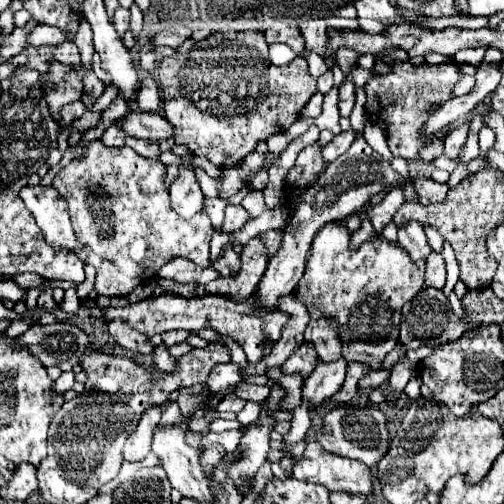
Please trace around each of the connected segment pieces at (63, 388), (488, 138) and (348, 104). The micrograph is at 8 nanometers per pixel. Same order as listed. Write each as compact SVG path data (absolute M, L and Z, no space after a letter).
M63 372L63 374L55 380L55 390L63 394L63 392L67 392L67 390L73 386L73 382L75 382L73 372Z
M481 128L479 132L479 146L481 146L481 154L489 152L493 148L495 142L495 132L491 128Z
M347 82L339 88L339 114L349 116L355 106L355 84Z

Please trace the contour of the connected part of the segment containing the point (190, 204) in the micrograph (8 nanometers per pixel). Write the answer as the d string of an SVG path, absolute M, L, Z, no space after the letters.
M179 168L179 176L171 182L171 206L179 216L195 216L203 208L203 194L191 170Z

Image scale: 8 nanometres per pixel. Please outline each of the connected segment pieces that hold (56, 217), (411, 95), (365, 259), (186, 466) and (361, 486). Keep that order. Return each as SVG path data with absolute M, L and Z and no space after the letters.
M23 186L23 190L19 190L19 196L33 212L51 246L61 246L67 250L75 250L77 246L81 246L71 226L67 202L53 186Z
M393 62L389 64L391 74L375 74L365 84L367 92L367 116L371 122L379 124L383 132L387 134L387 144L393 156L401 156L407 160L417 160L423 146L427 146L431 140L423 142L419 130L423 128L427 120L427 106L435 102L445 102L451 96L453 84L459 82L459 64L423 64L413 66L411 62Z
M359 214L345 218L345 222L331 222L319 228L297 294L307 306L311 318L335 318L339 328L349 328L349 338L355 342L345 348L345 358L355 360L353 354L361 358L359 340L381 344L385 358L399 338L403 304L423 288L425 262L413 262L397 242L389 242L383 236L363 242L357 252L351 252L351 230L359 230Z
M159 426L153 438L153 452L159 456L175 490L199 502L211 498L209 478L199 468L199 452L185 444L185 426Z
M311 410L311 416L313 416L313 424L311 424L311 430L307 430L303 442L305 442L305 452L303 452L303 458L295 464L293 468L293 476L297 480L307 480L307 482L315 482L315 484L323 484L325 488L329 488L331 492L335 490L345 490L345 492L351 492L351 494L373 494L373 488L371 488L371 472L369 468L359 462L359 460L349 460L349 458L343 458L343 456L335 456L331 452L327 452L315 438L315 434L323 428L323 420L317 416L317 410Z

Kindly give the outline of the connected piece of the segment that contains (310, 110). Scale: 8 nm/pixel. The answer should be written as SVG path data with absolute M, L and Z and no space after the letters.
M317 92L317 94L313 96L313 100L303 108L303 114L301 114L301 116L313 116L313 118L319 116L319 114L321 114L321 102L323 102L323 94Z

